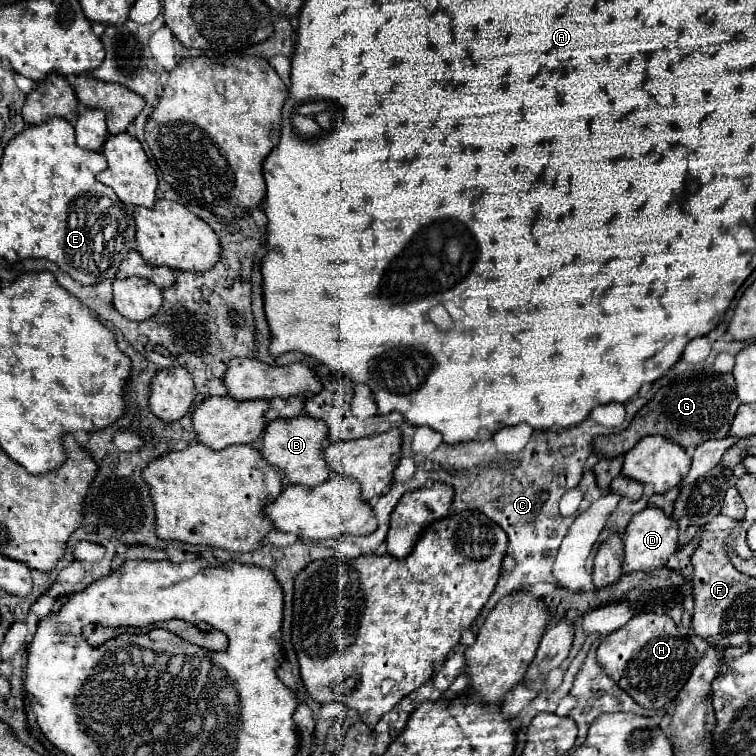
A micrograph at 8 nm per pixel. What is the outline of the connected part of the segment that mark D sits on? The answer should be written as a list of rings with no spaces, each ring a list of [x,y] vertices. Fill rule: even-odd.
[[[649,506],[645,510],[641,510],[639,514],[635,514],[635,518],[631,518],[623,542],[625,542],[625,562],[623,562],[623,572],[637,572],[637,570],[655,570],[659,566],[667,566],[667,560],[677,552],[679,548],[679,528],[677,522],[673,518],[669,518],[661,508],[657,506]]]

